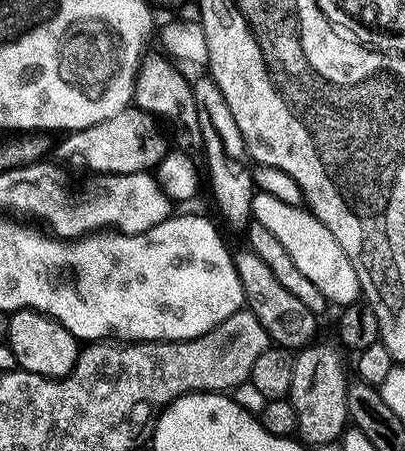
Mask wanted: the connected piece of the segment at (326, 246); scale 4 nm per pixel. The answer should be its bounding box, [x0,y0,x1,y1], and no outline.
[252,192,360,308]

